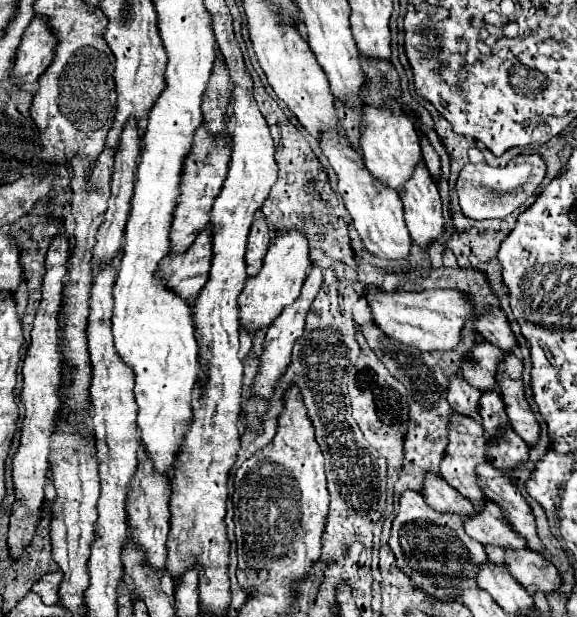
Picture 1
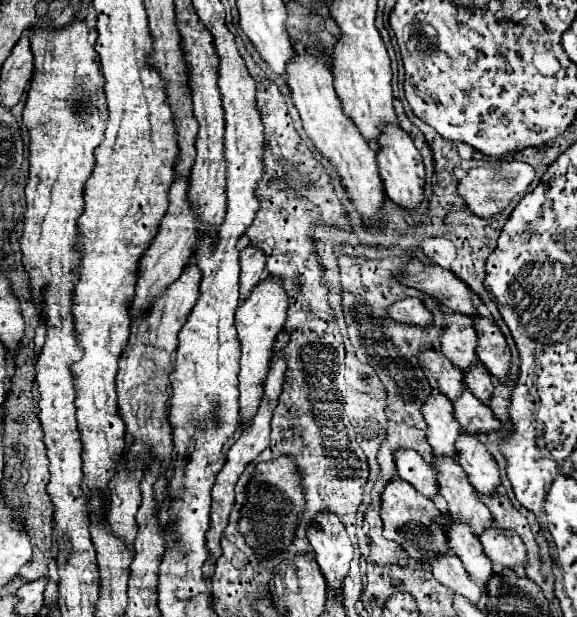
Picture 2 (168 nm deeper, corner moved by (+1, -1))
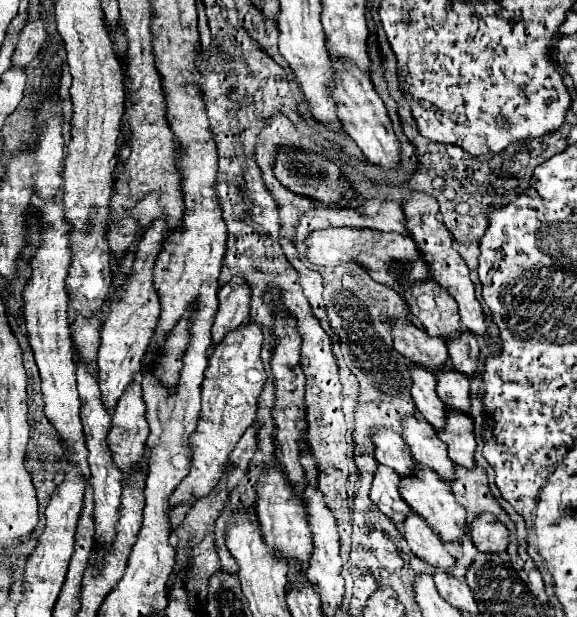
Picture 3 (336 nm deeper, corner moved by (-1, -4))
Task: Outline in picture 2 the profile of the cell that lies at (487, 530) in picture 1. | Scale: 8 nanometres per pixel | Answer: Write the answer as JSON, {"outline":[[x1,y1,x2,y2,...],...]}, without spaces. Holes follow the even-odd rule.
{"outline":[[434,458,432,466,438,472,440,494,448,502,450,518,482,530,496,528,492,520,492,512,480,500,478,492,474,490,466,472,458,462,450,462,450,458]]}

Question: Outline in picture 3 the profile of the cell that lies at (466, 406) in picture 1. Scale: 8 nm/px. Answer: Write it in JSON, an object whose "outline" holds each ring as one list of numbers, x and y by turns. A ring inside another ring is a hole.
{"outline":[[398,317,392,321,392,341,394,349,410,359,412,363,424,365,426,369,434,369,448,363,448,349,444,339,430,337,424,329,416,327,414,321,406,317]]}

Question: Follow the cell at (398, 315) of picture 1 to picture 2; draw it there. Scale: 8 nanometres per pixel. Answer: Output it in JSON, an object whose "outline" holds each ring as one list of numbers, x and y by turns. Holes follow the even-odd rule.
{"outline":[[404,298,388,308,388,316,406,326,418,326,428,328,432,324,432,312,424,306,420,298]]}

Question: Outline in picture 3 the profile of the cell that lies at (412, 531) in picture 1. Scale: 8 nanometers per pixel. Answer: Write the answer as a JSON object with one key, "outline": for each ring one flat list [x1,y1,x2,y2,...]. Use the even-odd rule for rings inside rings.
{"outline":[[378,465,370,489,370,499,382,513,388,515,392,523,402,523,404,517,410,513,410,507,398,495,398,481,400,475,396,471,388,469,386,465]]}

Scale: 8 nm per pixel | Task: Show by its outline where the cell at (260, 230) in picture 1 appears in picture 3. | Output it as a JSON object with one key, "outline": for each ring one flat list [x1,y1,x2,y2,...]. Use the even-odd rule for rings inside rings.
{"outline":[[234,277,218,291,218,313,212,325,212,343,220,343,230,331,238,329,248,319,248,285]]}

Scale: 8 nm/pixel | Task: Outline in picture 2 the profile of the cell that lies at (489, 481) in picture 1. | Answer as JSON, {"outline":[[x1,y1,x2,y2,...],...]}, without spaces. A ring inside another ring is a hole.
{"outline":[[462,434,462,438,458,440,458,456,460,466,466,470,470,484,474,484,478,494,498,494,500,470,482,442,470,438,468,434]]}

